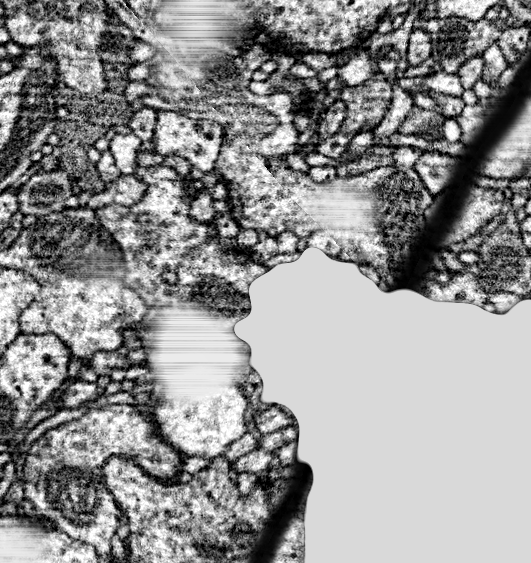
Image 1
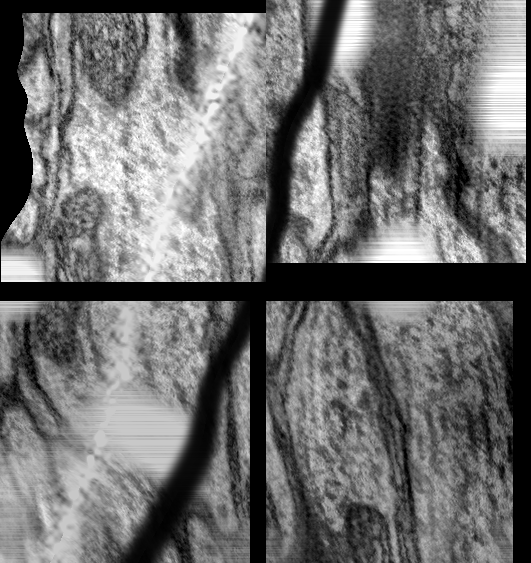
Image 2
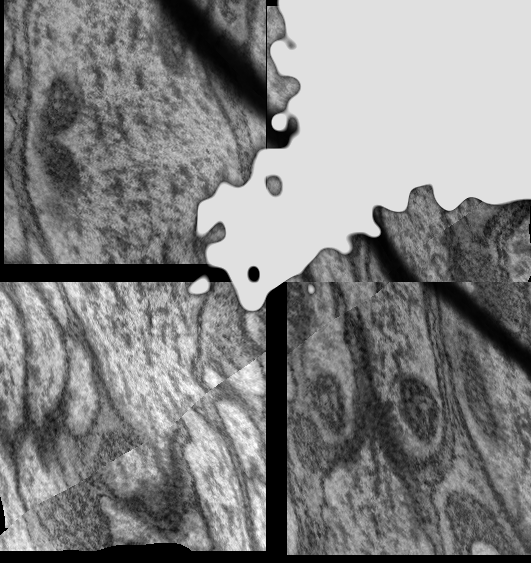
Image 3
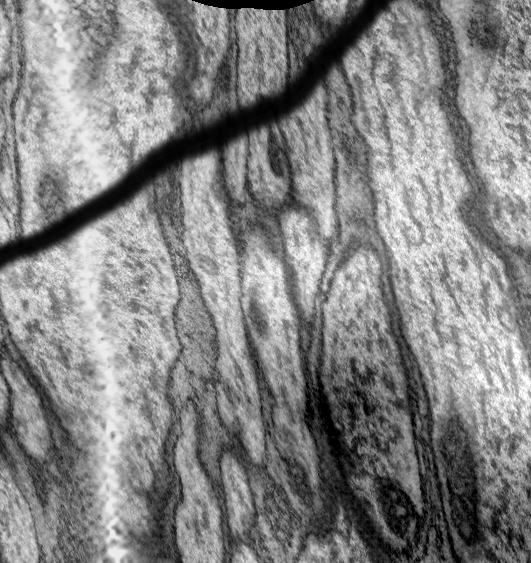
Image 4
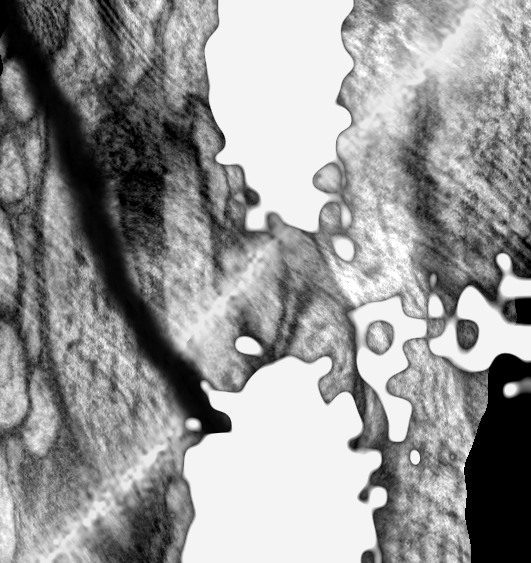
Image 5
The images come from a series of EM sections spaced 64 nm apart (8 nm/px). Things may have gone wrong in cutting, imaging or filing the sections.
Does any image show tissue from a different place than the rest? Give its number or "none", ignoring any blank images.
1

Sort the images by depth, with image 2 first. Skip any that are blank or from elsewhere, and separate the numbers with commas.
2, 3, 4, 5

